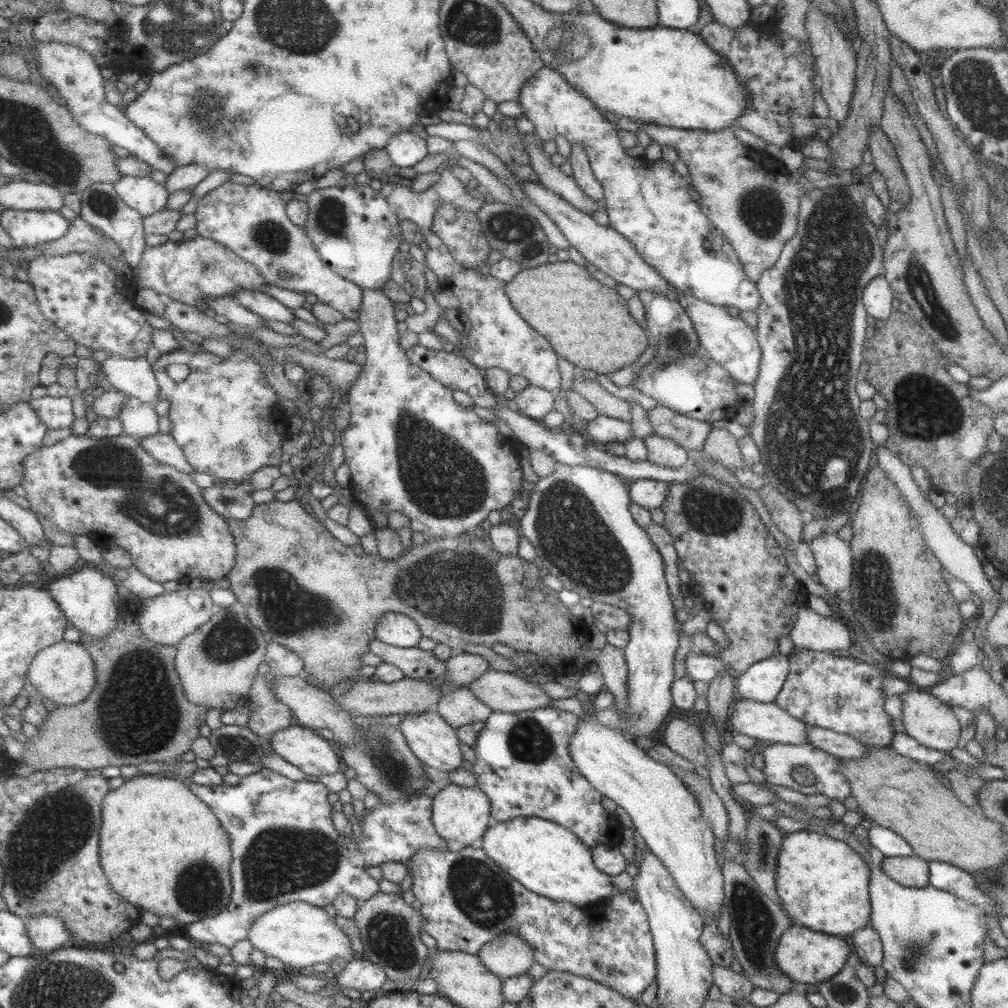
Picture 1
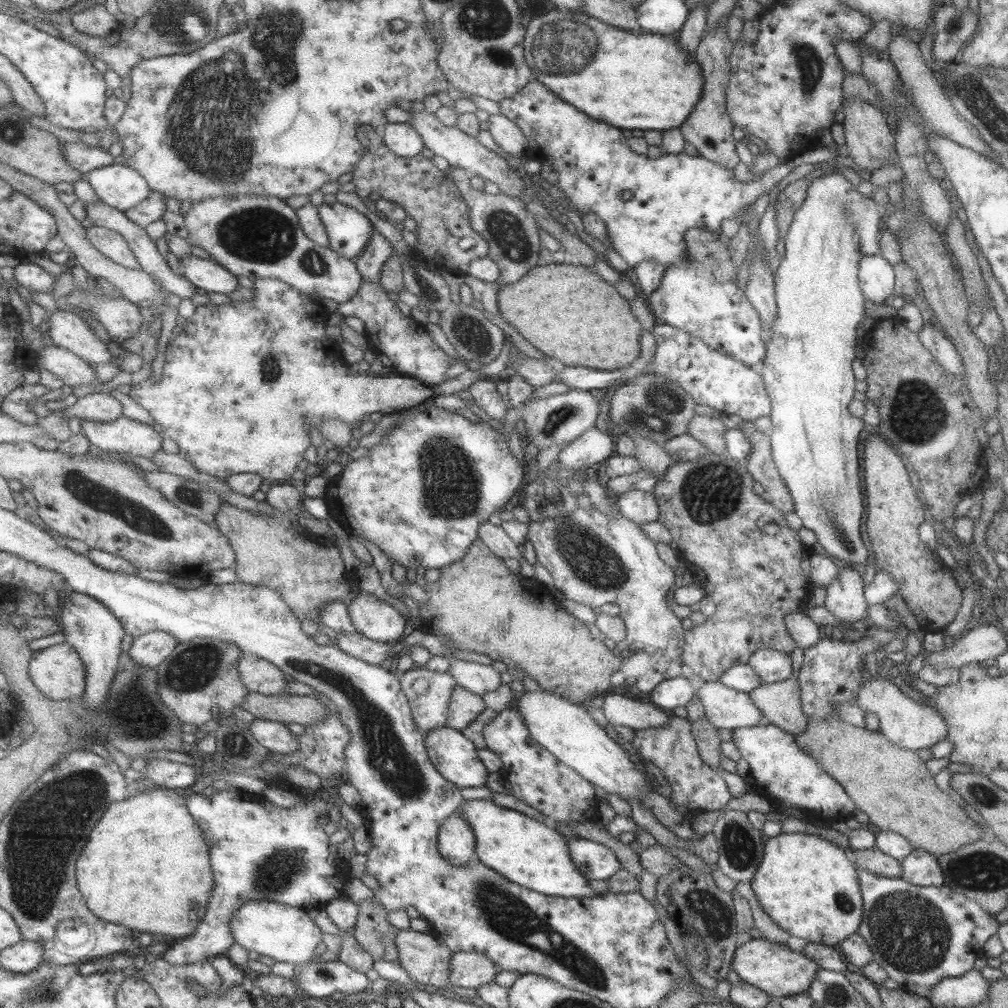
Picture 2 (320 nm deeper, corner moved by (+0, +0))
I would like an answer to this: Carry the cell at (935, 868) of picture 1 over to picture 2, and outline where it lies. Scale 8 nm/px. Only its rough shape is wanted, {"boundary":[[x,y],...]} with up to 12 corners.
{"boundary":[[912,849],[900,877],[917,886],[941,886],[936,857]]}

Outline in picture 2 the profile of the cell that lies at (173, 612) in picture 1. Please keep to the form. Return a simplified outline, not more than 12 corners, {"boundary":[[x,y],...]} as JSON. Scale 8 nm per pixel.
{"boundary":[[163,631],[132,642],[141,666],[158,668],[179,646]]}

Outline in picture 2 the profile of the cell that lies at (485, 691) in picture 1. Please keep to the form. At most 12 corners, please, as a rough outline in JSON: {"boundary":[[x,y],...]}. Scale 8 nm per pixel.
{"boundary":[[451,659],[457,685],[480,697],[501,684],[491,665]]}

